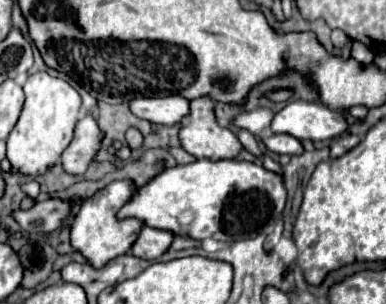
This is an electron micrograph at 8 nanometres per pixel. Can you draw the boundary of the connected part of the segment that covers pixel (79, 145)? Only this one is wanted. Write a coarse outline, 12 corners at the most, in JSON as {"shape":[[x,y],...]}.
{"shape":[[92,115],[76,123],[62,165],[82,175],[100,149],[100,129]]}

